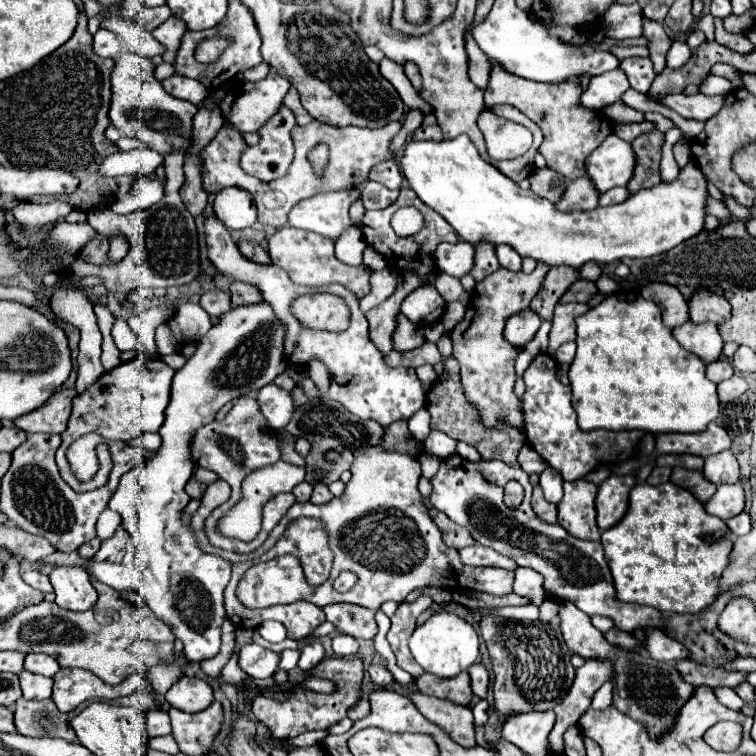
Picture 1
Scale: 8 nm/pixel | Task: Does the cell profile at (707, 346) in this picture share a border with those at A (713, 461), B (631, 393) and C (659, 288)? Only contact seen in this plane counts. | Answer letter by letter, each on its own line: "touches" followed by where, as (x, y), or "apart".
A: apart
B: touches (686, 349)
C: touches (680, 325)

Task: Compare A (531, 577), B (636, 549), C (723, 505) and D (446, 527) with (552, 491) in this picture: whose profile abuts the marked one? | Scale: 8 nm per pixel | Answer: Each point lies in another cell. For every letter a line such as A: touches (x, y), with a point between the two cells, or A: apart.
A: apart
B: apart
C: apart
D: apart

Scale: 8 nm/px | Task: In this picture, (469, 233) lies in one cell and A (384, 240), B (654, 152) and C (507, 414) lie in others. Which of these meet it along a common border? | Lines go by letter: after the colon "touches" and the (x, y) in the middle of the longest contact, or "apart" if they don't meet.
A: touches (434, 210)
B: touches (646, 188)
C: touches (545, 264)

